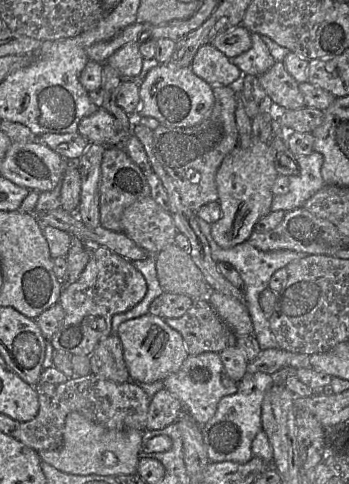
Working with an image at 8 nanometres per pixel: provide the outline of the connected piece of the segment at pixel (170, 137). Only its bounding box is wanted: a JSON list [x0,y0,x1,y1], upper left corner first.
[139,87,239,213]

